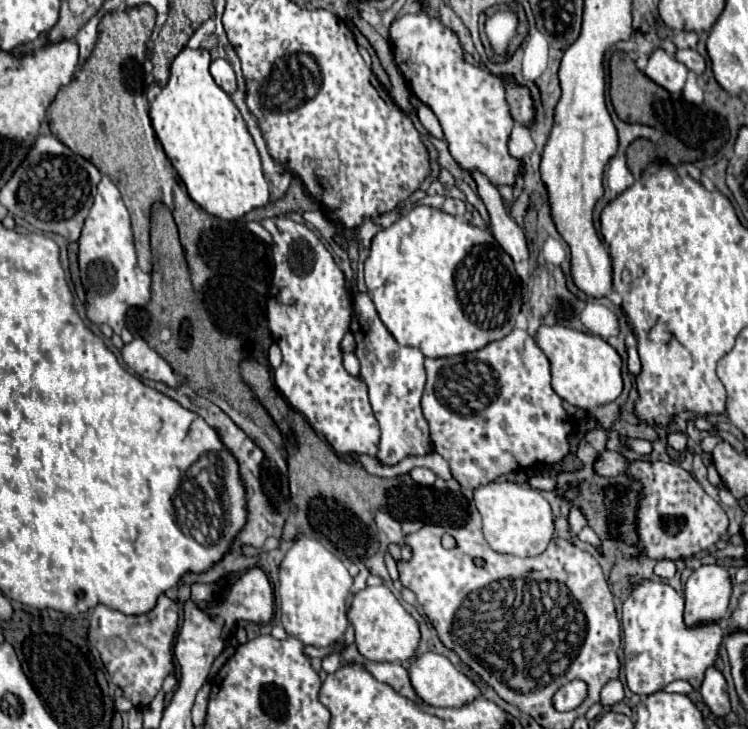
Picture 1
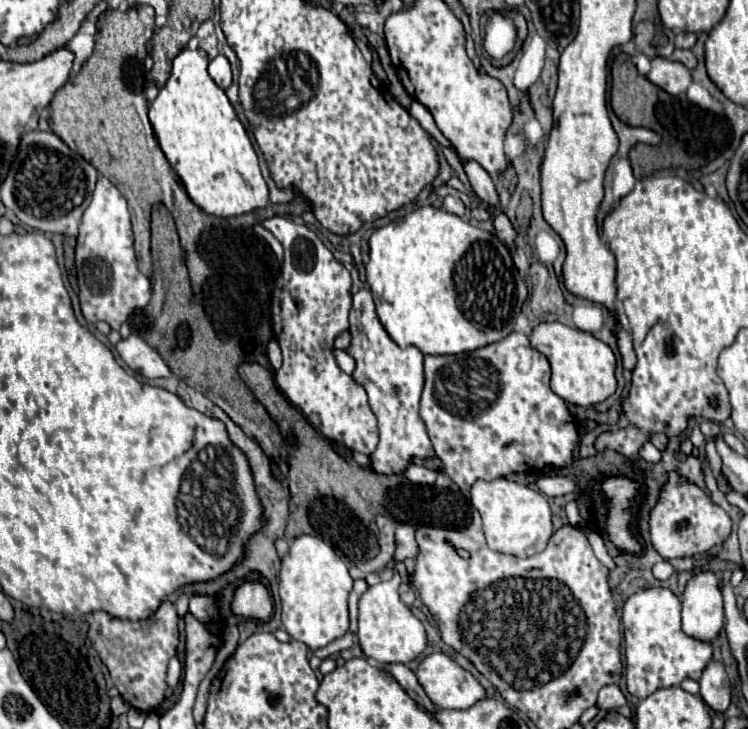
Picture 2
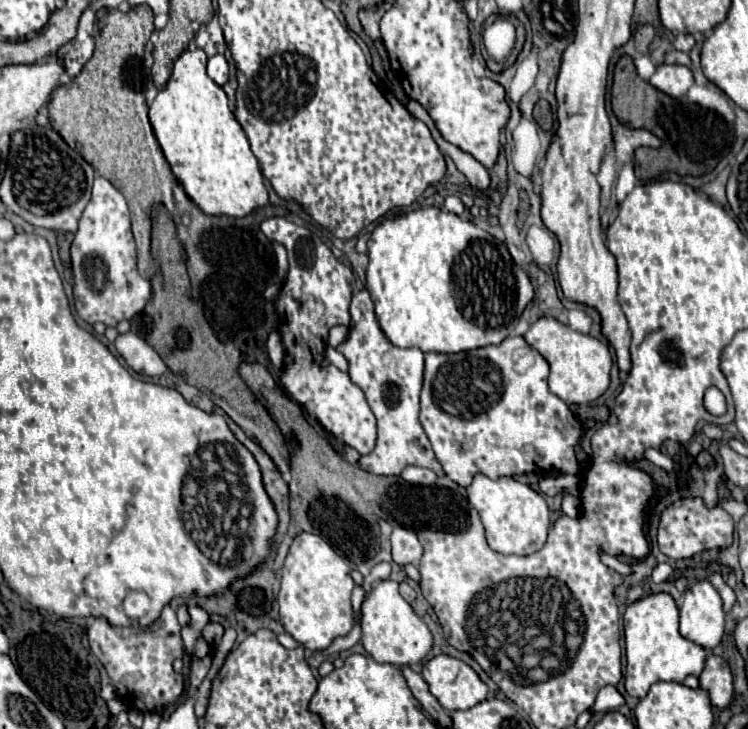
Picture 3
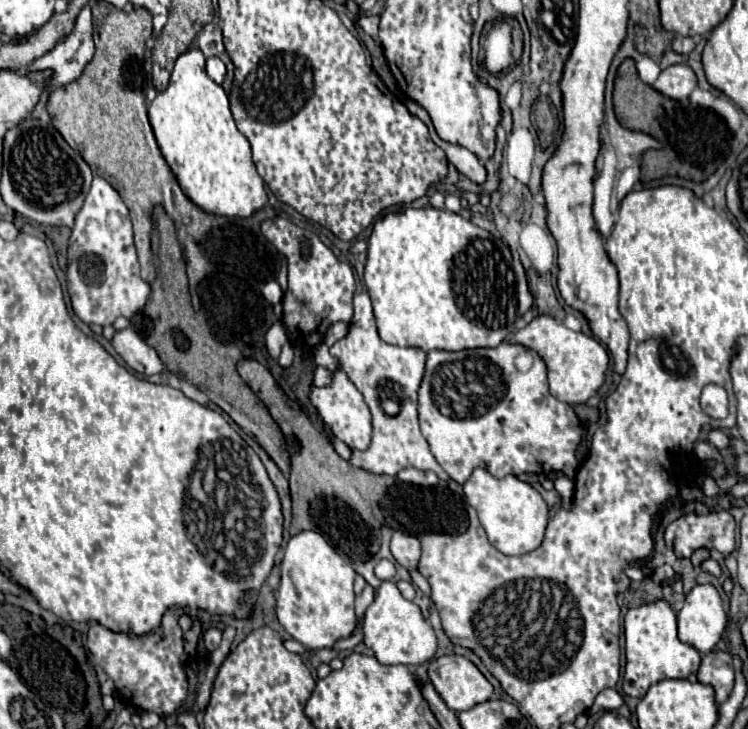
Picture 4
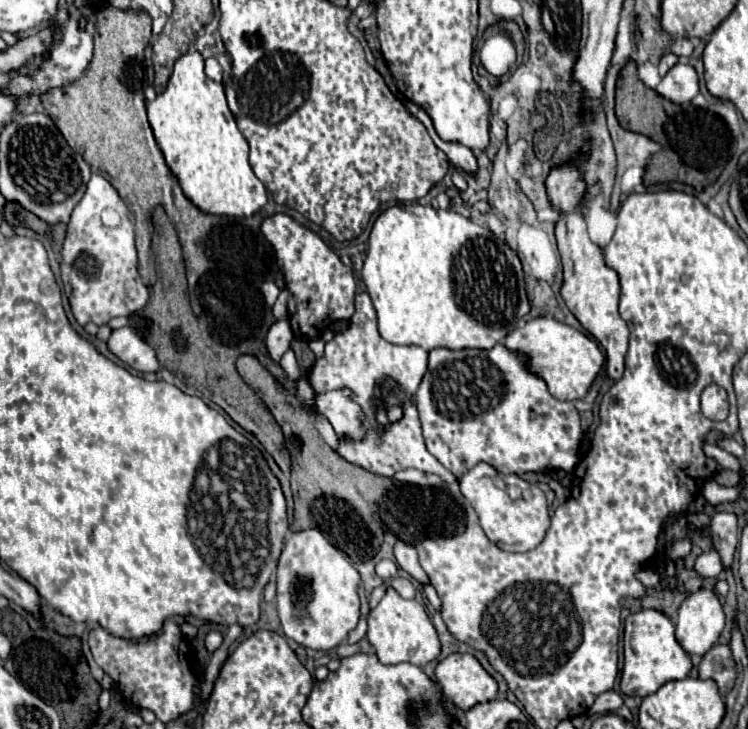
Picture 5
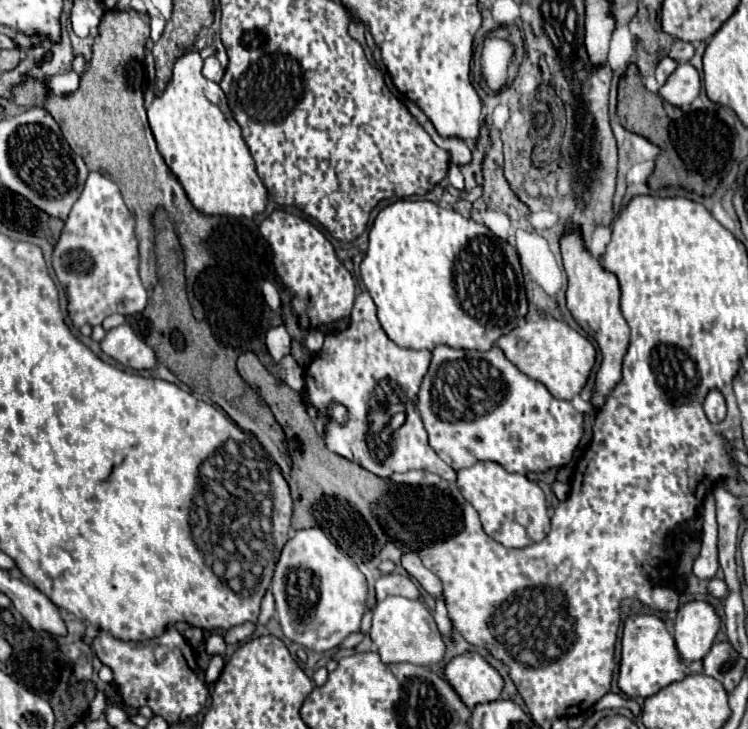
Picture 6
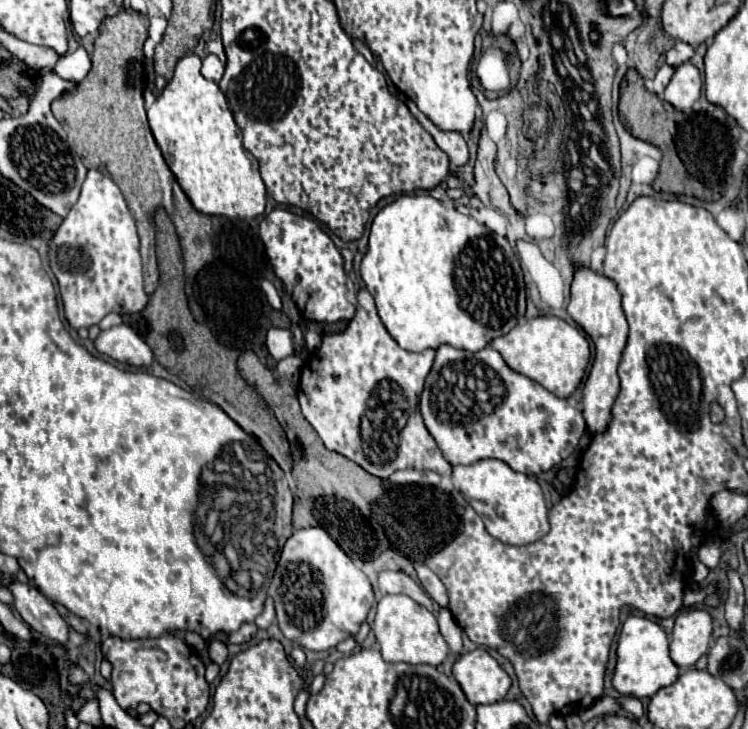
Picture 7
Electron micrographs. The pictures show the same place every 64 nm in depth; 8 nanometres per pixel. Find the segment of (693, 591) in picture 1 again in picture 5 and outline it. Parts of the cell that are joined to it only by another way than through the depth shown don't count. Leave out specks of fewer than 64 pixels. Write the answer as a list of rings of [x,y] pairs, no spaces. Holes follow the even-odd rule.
[[[700,588],[690,594],[678,610],[676,640],[690,656],[704,656],[716,646],[724,622],[726,616],[716,592]]]

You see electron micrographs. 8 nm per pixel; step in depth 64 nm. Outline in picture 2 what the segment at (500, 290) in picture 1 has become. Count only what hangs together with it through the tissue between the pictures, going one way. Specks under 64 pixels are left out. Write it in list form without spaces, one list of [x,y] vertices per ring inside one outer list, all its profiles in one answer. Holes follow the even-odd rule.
[[[424,206],[406,218],[374,230],[370,236],[370,260],[366,264],[366,284],[374,296],[376,314],[400,346],[416,346],[422,354],[460,354],[478,350],[506,338],[514,330],[516,316],[528,296],[528,288],[512,262],[510,250],[490,232],[484,232],[460,216],[442,208]]]

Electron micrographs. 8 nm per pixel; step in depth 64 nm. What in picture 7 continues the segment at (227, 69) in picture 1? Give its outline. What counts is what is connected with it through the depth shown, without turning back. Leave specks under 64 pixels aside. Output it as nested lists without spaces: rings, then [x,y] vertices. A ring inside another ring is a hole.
[[[214,54],[206,56],[202,62],[202,76],[218,82],[222,78],[222,74],[224,74],[224,64],[218,60],[218,56],[214,56]]]

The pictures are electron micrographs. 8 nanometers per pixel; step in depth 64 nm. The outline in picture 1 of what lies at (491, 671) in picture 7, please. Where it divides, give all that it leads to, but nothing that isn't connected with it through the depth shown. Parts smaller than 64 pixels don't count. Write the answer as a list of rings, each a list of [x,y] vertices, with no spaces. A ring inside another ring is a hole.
[[[434,652],[418,656],[414,664],[408,668],[408,676],[416,696],[430,706],[464,706],[480,696],[478,686],[470,678],[466,678],[460,670],[456,670],[448,658]]]

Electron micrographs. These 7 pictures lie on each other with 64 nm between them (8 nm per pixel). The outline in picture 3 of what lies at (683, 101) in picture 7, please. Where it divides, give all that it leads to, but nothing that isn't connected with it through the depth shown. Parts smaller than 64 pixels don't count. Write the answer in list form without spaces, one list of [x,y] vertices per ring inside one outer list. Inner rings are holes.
[[[662,64],[656,68],[656,72],[650,78],[650,84],[662,92],[666,92],[672,98],[686,96],[688,88],[694,84],[692,72],[686,66],[680,64]]]

